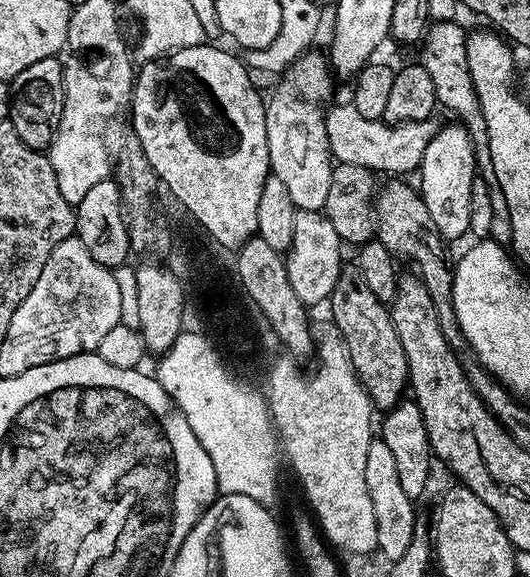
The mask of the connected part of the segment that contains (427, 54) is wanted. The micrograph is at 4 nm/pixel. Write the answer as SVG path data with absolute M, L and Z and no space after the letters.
M435 20L427 27L420 49L422 50L420 62L422 67L431 74L439 106L454 111L461 118L459 120L462 126L469 133L469 139L473 145L475 170L478 177L488 185L491 194L492 220L488 237L497 244L508 247L512 245L512 219L509 216L508 201L505 200L504 191L500 187L493 168L491 145L488 144L488 125L484 121L479 97L475 86L472 85L472 77L468 70L467 41L467 30L463 29L460 24L454 21Z

